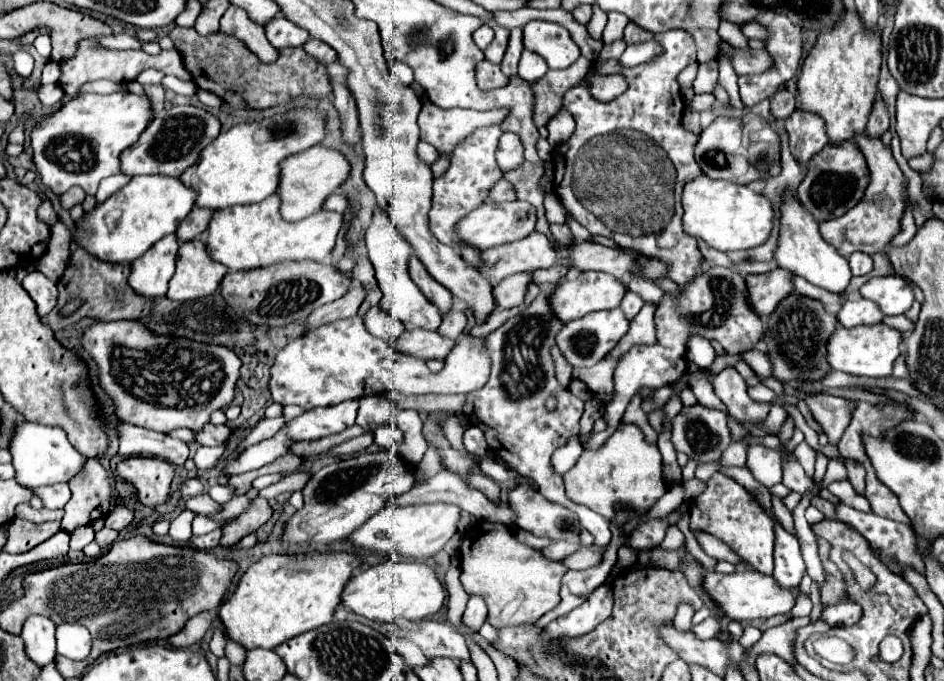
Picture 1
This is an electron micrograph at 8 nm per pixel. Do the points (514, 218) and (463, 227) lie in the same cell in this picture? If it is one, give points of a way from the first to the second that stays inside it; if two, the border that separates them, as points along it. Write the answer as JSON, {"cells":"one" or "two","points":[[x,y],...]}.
{"cells":"one","points":[[489,225]]}

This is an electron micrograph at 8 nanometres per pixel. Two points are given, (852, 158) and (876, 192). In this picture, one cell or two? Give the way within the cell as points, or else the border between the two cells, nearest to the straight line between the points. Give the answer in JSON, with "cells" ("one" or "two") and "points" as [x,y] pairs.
{"cells":"two","points":[[820,222],[846,215],[847,211],[850,211],[863,199],[863,195],[869,186],[871,172],[866,157],[853,140]]}

